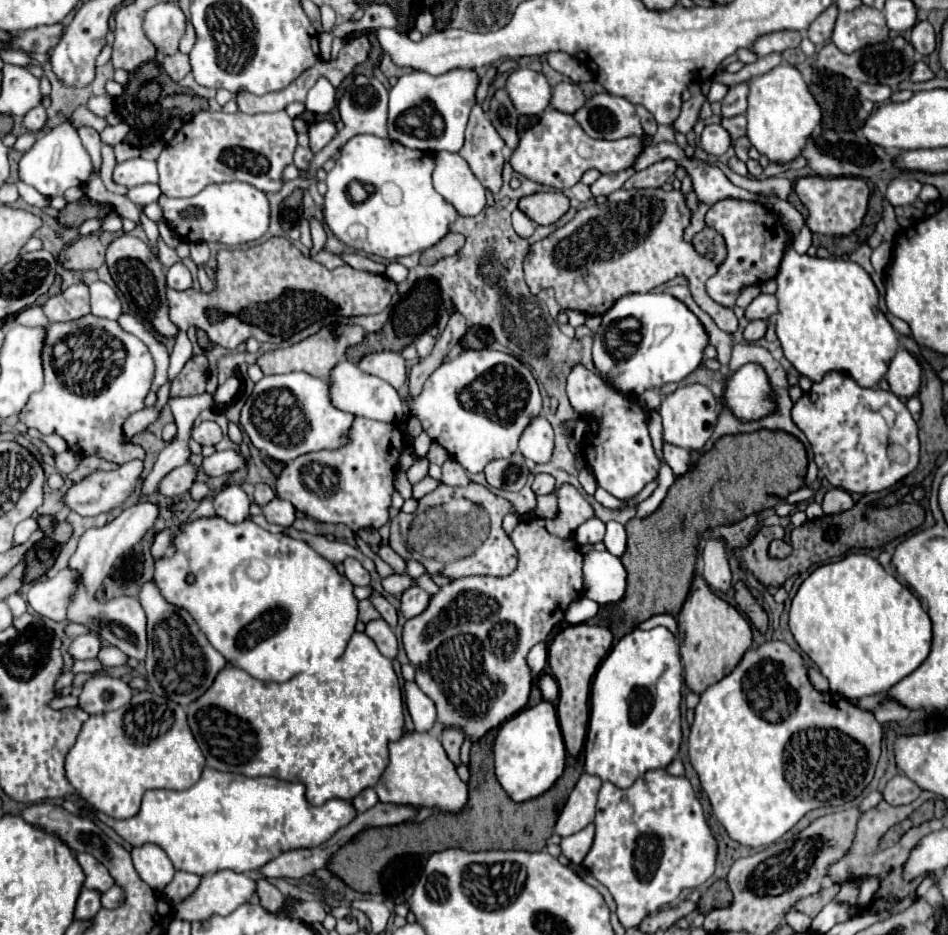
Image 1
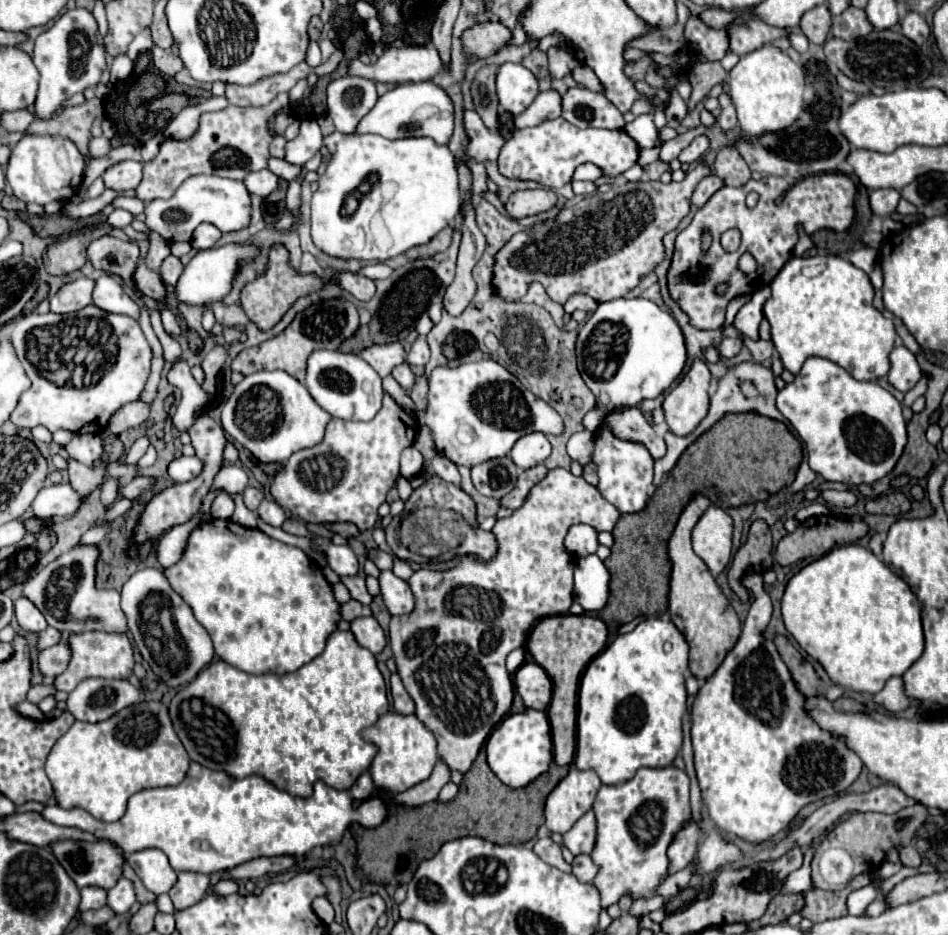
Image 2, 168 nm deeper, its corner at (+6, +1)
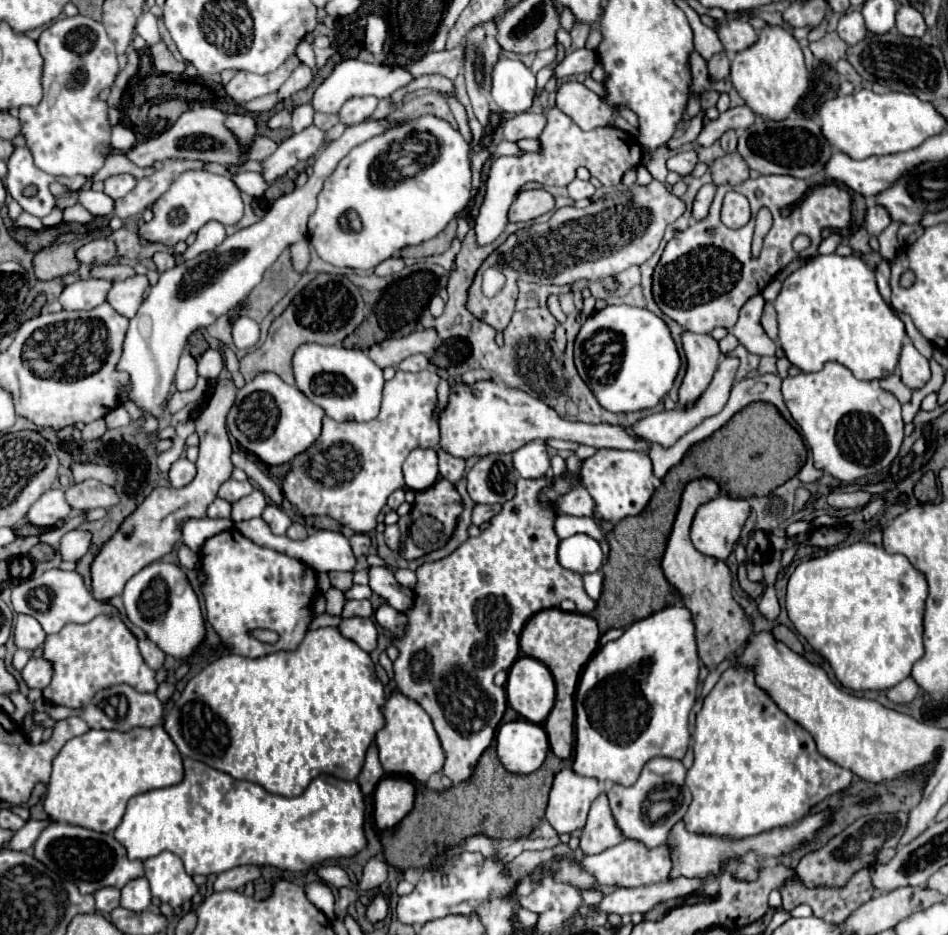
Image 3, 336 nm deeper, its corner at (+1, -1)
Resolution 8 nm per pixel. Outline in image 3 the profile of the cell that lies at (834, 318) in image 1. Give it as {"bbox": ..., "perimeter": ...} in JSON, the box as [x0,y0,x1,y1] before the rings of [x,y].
{"bbox":[773,254,905,380],"perimeter":[[[839,254],[815,256],[811,262],[783,280],[783,288],[773,304],[779,318],[781,348],[789,362],[801,372],[817,372],[825,362],[835,360],[847,366],[859,380],[879,380],[893,374],[905,338],[905,326],[881,298],[875,284],[875,274],[865,266],[861,258],[845,258]]]}

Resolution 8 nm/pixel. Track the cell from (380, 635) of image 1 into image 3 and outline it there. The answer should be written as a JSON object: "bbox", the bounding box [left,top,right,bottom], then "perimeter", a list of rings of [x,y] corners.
{"bbox":[339,618,377,652],"perimeter":[[[347,618],[341,622],[339,630],[365,652],[373,652],[377,648],[377,628],[373,618]]]}

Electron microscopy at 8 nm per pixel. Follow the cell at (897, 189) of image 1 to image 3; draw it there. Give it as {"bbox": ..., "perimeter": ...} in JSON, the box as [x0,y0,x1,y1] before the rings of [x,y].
{"bbox":[865,204,891,236],"perimeter":[[[871,204],[871,206],[867,208],[865,224],[867,224],[869,234],[879,236],[881,230],[885,230],[885,228],[891,224],[891,220],[889,220],[889,212],[885,212],[885,208],[881,208],[879,204]]]}

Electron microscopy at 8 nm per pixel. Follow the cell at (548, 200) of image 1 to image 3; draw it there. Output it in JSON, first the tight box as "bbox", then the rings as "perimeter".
{"bbox":[509,190,555,222],"perimeter":[[[523,190],[509,208],[511,222],[529,222],[555,208],[555,198],[547,190]]]}

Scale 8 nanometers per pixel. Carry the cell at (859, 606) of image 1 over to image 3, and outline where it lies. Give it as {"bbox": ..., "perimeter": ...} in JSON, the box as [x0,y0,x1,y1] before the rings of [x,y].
{"bbox":[785,542,927,690],"perimeter":[[[855,542],[855,544],[849,544],[849,546],[839,546],[839,548],[831,550],[829,554],[825,554],[823,558],[813,558],[813,560],[807,560],[807,562],[799,564],[795,568],[795,572],[789,576],[785,608],[787,608],[789,620],[793,622],[795,630],[809,642],[809,646],[813,650],[817,650],[831,664],[831,668],[835,672],[835,678],[845,688],[849,688],[849,690],[887,690],[887,688],[899,684],[901,680],[905,680],[911,674],[913,664],[925,652],[925,648],[923,648],[923,612],[925,612],[925,600],[927,600],[927,582],[925,582],[925,576],[919,570],[915,570],[905,556],[901,556],[901,554],[889,554],[883,548],[879,548],[875,544],[869,544],[869,542]]]}

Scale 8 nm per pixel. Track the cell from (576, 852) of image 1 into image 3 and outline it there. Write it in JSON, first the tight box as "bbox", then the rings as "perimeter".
{"bbox":[579,794,623,854],"perimeter":[[[601,794],[591,804],[579,848],[583,850],[583,854],[599,854],[611,846],[617,846],[621,840],[623,840],[623,836],[611,814],[607,796]]]}

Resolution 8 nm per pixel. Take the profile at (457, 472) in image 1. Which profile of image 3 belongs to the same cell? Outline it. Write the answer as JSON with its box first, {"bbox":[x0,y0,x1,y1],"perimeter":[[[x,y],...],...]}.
{"bbox":[437,450,465,484],"perimeter":[[[437,450],[439,454],[439,474],[443,478],[447,478],[451,484],[455,484],[461,476],[463,476],[463,470],[465,470],[465,460],[463,458],[455,458],[443,450]]]}

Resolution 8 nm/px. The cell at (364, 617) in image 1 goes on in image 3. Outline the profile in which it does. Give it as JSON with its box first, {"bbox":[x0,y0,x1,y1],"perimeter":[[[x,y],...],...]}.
{"bbox":[341,600,373,618],"perimeter":[[[347,600],[341,618],[353,618],[353,616],[361,616],[361,618],[371,618],[373,616],[373,606],[369,600]]]}

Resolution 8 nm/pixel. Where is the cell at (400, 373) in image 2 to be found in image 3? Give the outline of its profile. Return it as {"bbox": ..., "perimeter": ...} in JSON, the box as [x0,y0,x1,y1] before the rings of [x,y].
{"bbox":[283,368,439,534],"perimeter":[[[397,368],[397,374],[393,380],[385,382],[383,388],[383,404],[381,412],[375,420],[371,422],[337,422],[333,418],[323,418],[323,432],[319,436],[321,444],[315,444],[307,448],[303,454],[297,454],[291,460],[291,470],[287,472],[283,480],[283,496],[293,504],[299,516],[331,516],[343,526],[367,534],[375,530],[377,526],[377,514],[381,508],[387,504],[387,498],[391,492],[397,488],[405,486],[403,480],[403,460],[413,448],[437,448],[439,444],[439,426],[433,420],[433,410],[435,410],[435,388],[437,388],[439,376],[431,370],[421,370],[421,372],[405,372]]]}

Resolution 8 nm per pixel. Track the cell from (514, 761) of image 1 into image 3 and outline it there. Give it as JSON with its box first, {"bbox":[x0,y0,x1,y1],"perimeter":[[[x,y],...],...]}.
{"bbox":[497,720,549,774],"perimeter":[[[527,720],[507,722],[497,730],[497,756],[513,774],[533,774],[549,752],[549,738],[541,724]]]}

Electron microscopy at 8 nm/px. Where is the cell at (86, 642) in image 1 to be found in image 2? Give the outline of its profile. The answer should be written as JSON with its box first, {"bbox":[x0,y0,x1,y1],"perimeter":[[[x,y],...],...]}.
{"bbox":[38,642,68,676],"perimeter":[[[60,642],[38,654],[38,670],[42,676],[58,676],[68,666],[68,644]]]}

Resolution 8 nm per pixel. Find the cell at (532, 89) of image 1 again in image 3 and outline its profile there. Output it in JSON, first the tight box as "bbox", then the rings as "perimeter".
{"bbox":[491,58,535,114],"perimeter":[[[501,58],[493,68],[491,94],[495,104],[509,114],[531,108],[535,98],[535,74],[519,60]]]}

